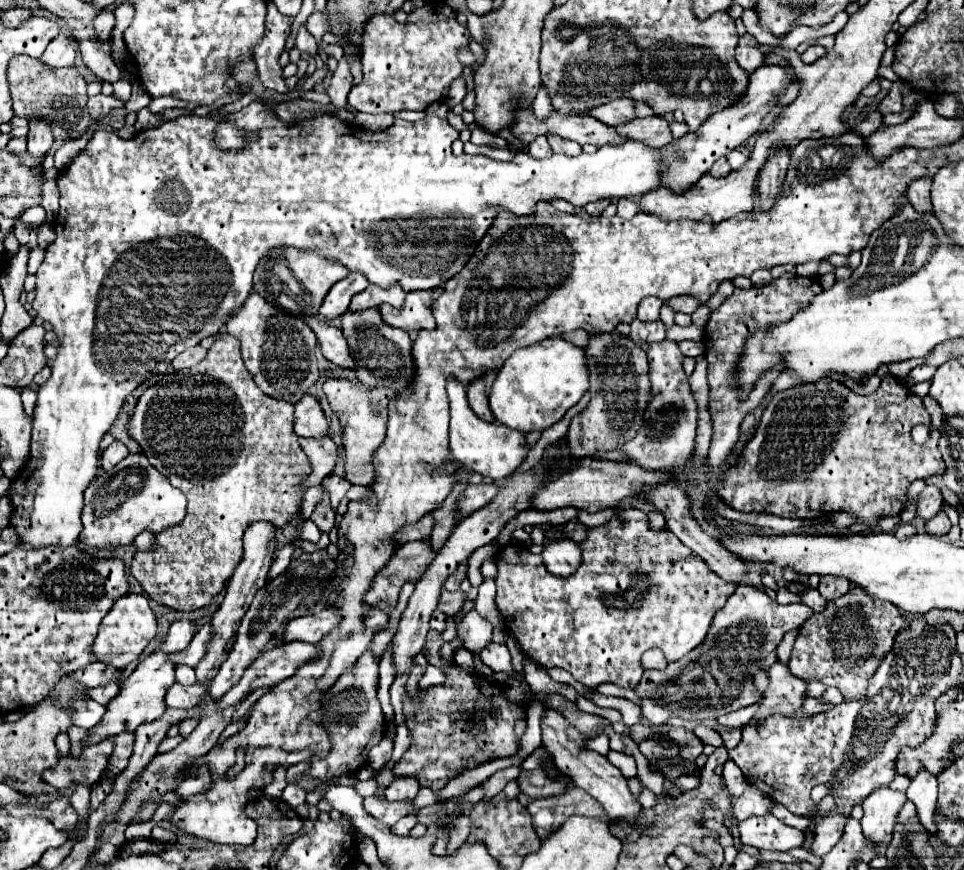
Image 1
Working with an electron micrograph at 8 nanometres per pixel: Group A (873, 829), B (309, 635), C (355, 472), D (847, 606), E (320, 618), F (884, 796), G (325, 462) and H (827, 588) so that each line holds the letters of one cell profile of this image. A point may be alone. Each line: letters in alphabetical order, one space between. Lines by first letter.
A F
B E
C
D
G
H

